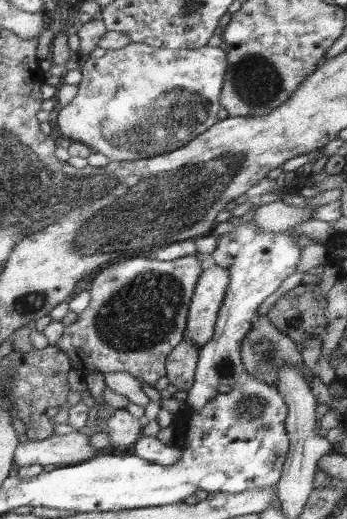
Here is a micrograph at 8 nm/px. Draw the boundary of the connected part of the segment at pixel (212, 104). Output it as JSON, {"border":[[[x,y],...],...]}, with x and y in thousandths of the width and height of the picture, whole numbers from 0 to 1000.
{"border":[[[372,83],[352,94],[308,96],[291,112],[259,110],[231,127],[236,154],[219,187],[164,222],[164,245],[182,264],[242,276],[268,291],[308,301],[320,312],[389,310],[501,293],[545,277],[556,264],[582,260],[625,239],[631,183],[648,168],[660,112],[637,91],[571,94],[484,94],[412,83]]]}

